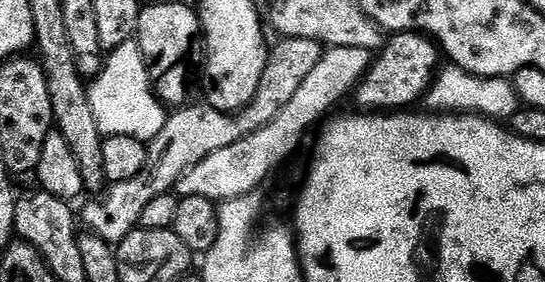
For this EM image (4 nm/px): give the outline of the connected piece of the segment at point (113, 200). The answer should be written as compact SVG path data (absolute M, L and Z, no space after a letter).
M282 38L277 42L279 43L278 45L273 45L270 48L270 57L264 66L264 74L260 78L260 86L247 108L241 108L236 113L221 112L205 102L199 102L199 104L190 102L177 110L171 111L166 117L160 134L156 134L154 140L151 140L148 144L144 170L140 170L140 174L136 174L136 178L128 178L128 182L110 184L101 193L100 198L91 199L94 201L83 212L80 212L80 220L84 225L85 231L96 233L100 238L107 240L109 244L115 246L121 244L124 238L128 238L130 232L139 227L140 214L148 206L148 202L152 202L152 198L160 198L167 195L171 190L177 189L178 179L188 170L192 170L192 166L204 162L204 158L208 158L208 154L216 154L216 150L224 150L224 146L232 146L236 142L243 140L248 134L268 126L272 122L272 118L276 118L276 114L280 114L280 110L284 110L284 106L288 106L288 102L292 102L292 97L296 95L296 90L300 90L304 78L308 78L308 74L312 74L312 69L316 67L316 62L320 62L324 51L323 45L319 44L317 40Z

